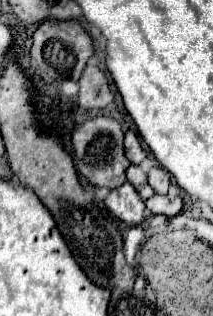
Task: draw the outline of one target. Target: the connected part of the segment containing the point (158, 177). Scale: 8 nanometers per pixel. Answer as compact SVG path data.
M151 168L151 170L149 170L149 184L153 186L155 192L167 194L169 184L171 184L171 178L169 178L167 170L163 170L163 168Z

